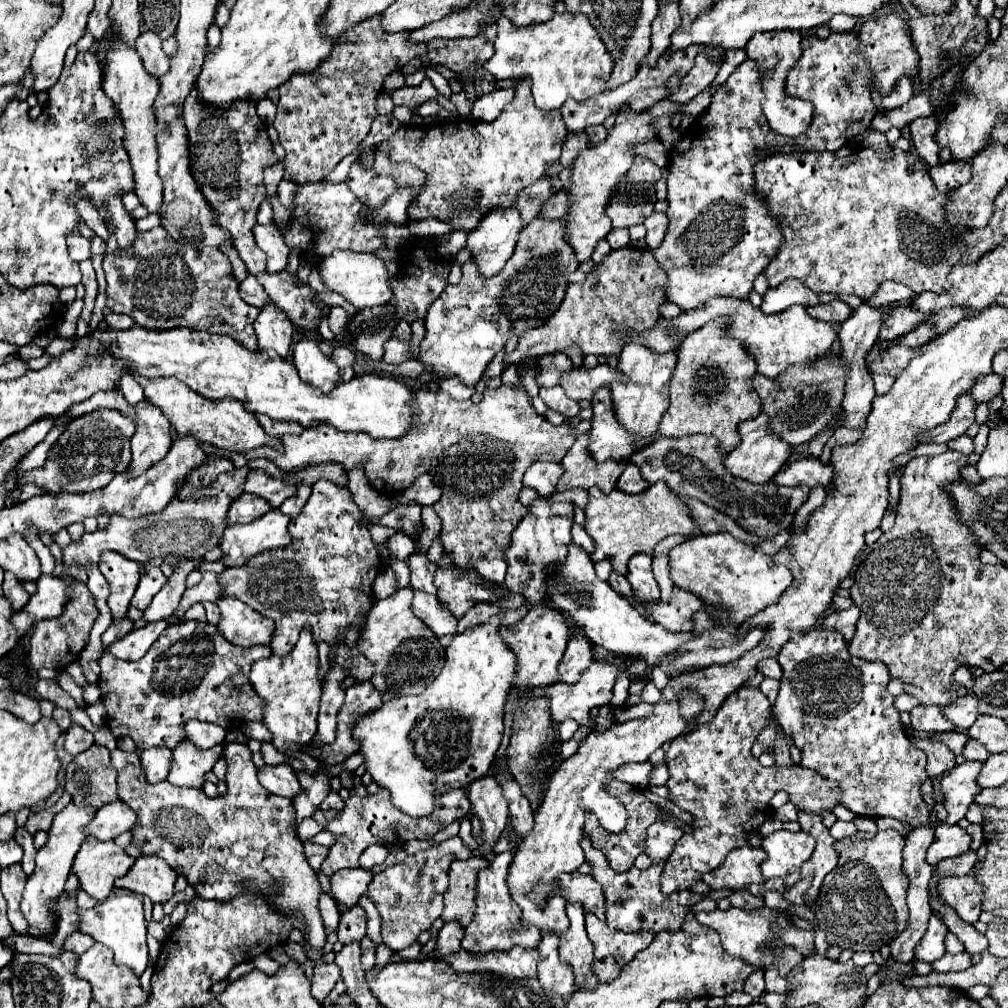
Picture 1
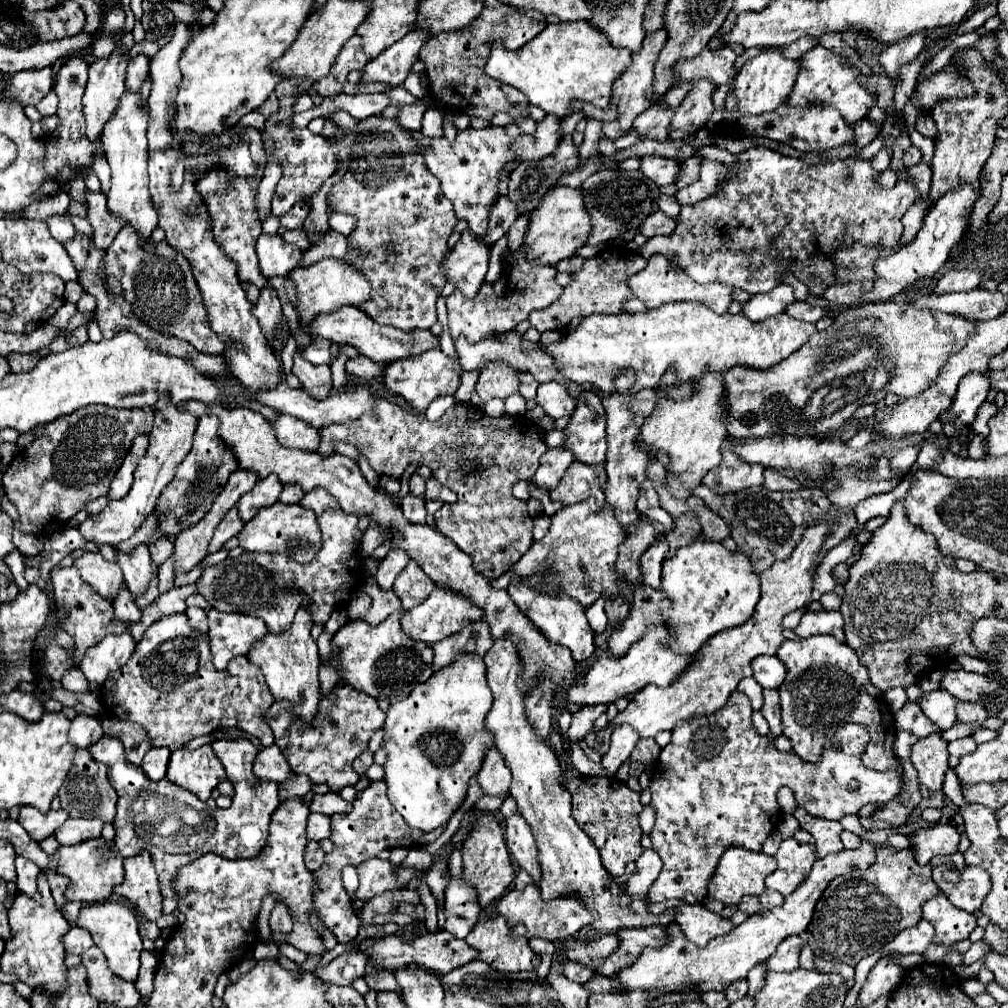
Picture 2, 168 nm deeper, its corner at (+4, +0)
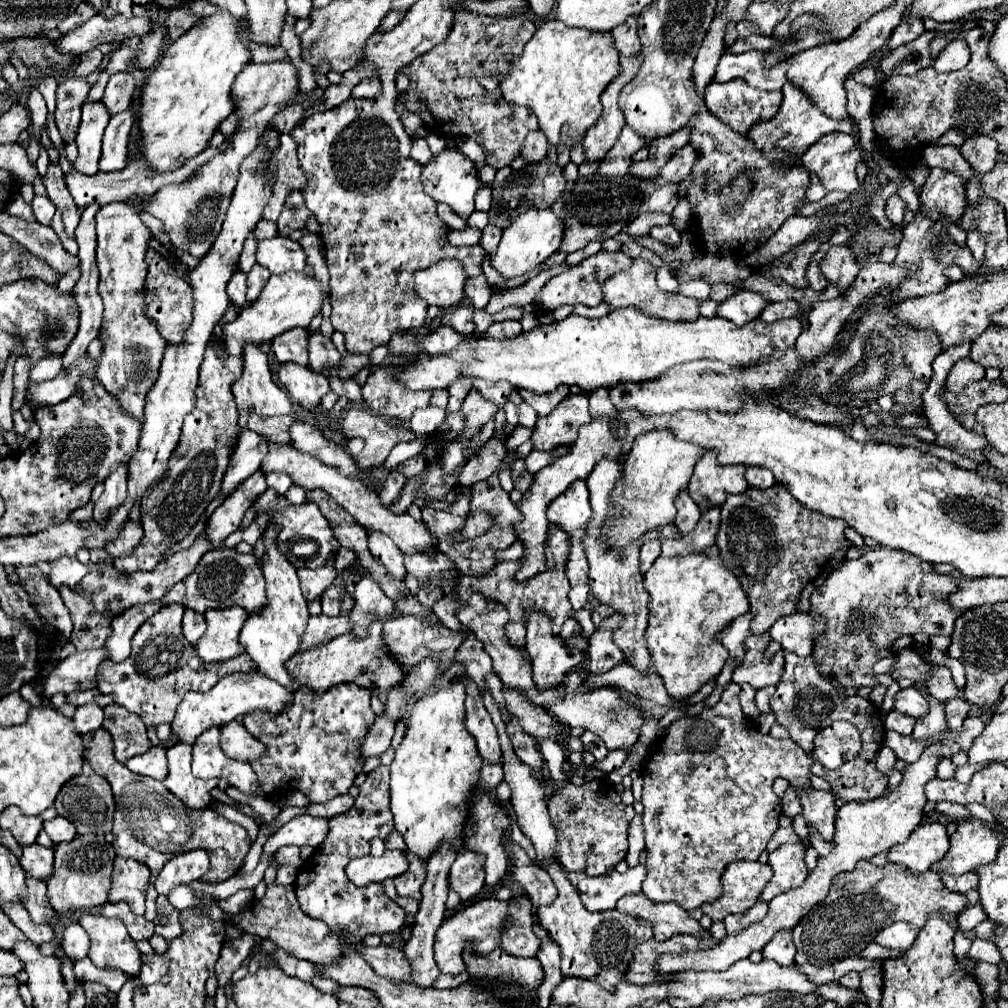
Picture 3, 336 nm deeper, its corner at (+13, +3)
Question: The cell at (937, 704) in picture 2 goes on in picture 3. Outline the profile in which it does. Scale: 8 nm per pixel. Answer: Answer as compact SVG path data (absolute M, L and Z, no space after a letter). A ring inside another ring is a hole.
M910 686L894 696L894 710L912 718L920 718L928 712L928 702L914 686Z

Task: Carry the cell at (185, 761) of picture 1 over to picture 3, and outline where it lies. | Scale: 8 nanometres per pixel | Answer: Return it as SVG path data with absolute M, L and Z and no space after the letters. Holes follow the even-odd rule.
M176 744L168 748L168 778L164 786L180 798L188 808L202 810L210 806L210 792L216 786L216 780L200 780L192 776L192 746L190 744Z

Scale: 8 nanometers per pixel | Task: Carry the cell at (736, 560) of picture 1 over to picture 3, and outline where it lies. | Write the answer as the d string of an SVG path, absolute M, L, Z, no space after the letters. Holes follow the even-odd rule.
M706 554L658 558L644 574L644 588L650 594L646 644L652 666L662 678L668 696L682 702L720 674L728 650L716 636L720 628L728 628L736 616L750 610L750 600L738 578L728 572L720 558L710 558Z

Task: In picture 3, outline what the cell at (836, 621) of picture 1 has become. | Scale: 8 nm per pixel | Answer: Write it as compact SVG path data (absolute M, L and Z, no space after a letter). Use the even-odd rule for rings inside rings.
M796 612L780 618L770 628L770 640L778 642L784 652L794 652L798 656L810 656L814 648L816 632L824 632L824 624L816 622L810 612Z

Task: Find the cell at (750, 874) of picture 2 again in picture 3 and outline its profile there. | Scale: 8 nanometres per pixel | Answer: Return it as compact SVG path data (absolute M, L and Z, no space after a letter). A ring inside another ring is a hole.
M732 862L724 876L724 894L720 900L704 904L702 912L710 916L714 922L724 920L728 914L744 914L748 912L768 880L772 878L772 868L760 862Z

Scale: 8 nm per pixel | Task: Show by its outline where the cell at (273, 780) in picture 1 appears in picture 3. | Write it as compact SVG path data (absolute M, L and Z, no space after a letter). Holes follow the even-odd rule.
M230 722L220 730L220 742L222 742L222 752L232 758L232 760L258 760L264 752L266 746L256 740L240 722Z

